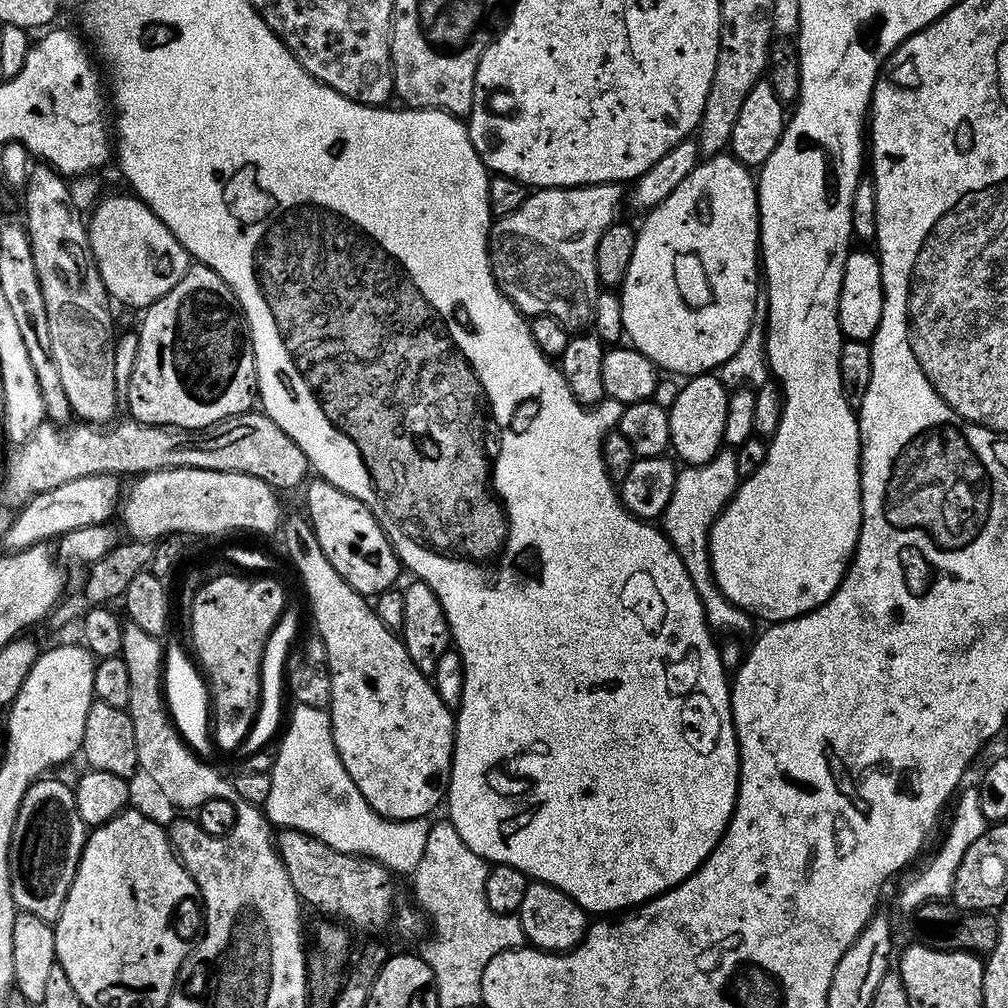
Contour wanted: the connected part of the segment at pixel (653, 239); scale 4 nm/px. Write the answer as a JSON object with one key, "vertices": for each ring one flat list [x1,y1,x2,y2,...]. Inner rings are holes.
{"vertices":[[717,154,701,159,678,186,674,186,674,194,666,198,658,206,654,206,647,213,644,225,639,225,634,242,634,258,630,258,630,270,626,270,626,278,618,295,622,302,622,322,627,339,631,347,637,348,646,358,650,358,657,369,668,374,681,372,684,378,691,378,701,374,711,373,719,369,736,353,738,346,746,338,750,326,757,319,756,316,756,295,762,292,762,268,758,263,760,251,760,198,758,195,758,184,753,173,740,160,731,154]]}

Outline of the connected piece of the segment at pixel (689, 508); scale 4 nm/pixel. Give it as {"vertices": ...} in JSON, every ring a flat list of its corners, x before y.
{"vertices":[[728,446,721,447,710,462,684,466,677,471,674,494,670,494,670,502,666,502,662,517,664,537,675,546,678,558,682,558,682,566,686,566,686,574,690,574,690,582,694,582,694,590,702,602,709,628,713,633,720,635,721,632,724,638,735,637,735,632,748,632,754,623,753,617,737,604,730,603,726,594,722,594,718,582,714,582,708,549,710,530,720,512,731,502,741,479,735,451]]}

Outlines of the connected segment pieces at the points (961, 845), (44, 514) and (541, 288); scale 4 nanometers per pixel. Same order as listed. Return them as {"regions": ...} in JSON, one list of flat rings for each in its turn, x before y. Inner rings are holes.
{"regions":[[[972,784,963,787,955,801,954,814,950,820,948,836,940,850,933,856,930,864,916,877,908,881,898,894,898,908,904,914,910,914,928,900,947,899,952,893,953,879,961,865,962,857,975,839,980,838,988,827,988,821,982,814,978,801,978,786]],[[94,474,74,478,70,482,62,482,62,486,54,486,50,490,39,492,13,515,12,525,2,537,2,544,5,544,5,549,19,550,55,541,70,530,78,530,82,526,109,523,113,519,111,516,115,512,117,515,122,504,120,484,122,484,121,477]],[[584,184,580,188,542,188,533,191,514,214,493,219,488,229,488,257,500,293,525,317,553,316,569,330,584,330,592,323,598,291,596,247,598,238,614,223,620,184]]]}

